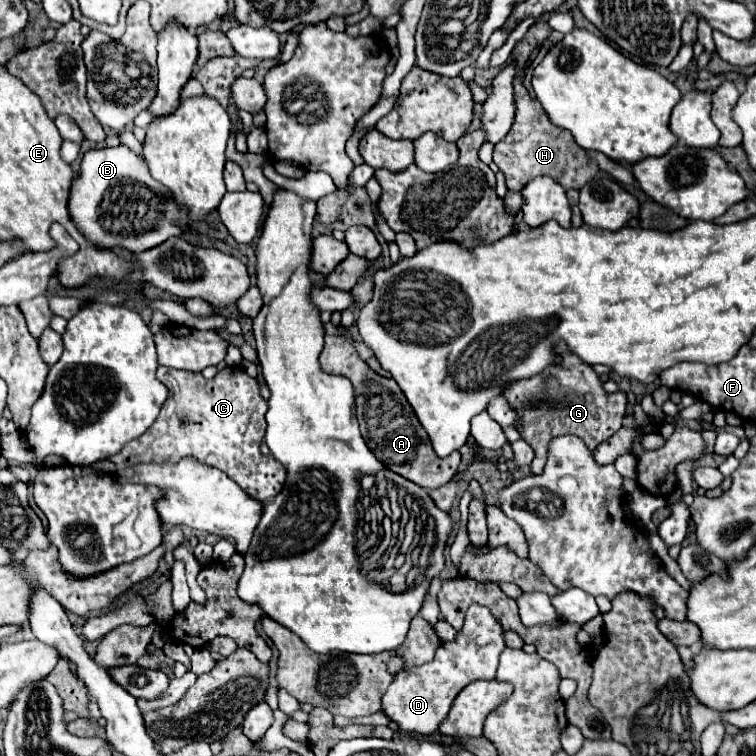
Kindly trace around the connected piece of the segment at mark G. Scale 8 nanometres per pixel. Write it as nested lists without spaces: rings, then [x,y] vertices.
[[[558,344],[558,352],[564,360],[560,364],[552,364],[548,372],[544,372],[548,376],[542,374],[540,380],[518,380],[504,392],[504,398],[520,416],[516,430],[522,432],[522,438],[536,452],[536,458],[530,464],[534,474],[544,470],[550,440],[564,434],[574,434],[582,438],[590,450],[594,450],[600,442],[608,440],[622,428],[622,418],[628,404],[624,392],[604,392],[602,382],[598,380],[598,374],[592,370],[592,366],[582,364],[582,360],[570,354],[564,344]]]

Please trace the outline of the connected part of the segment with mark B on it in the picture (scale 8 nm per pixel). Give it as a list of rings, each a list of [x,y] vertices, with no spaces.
[[[122,144],[116,148],[94,148],[84,154],[80,162],[80,172],[70,188],[68,212],[70,220],[80,230],[80,234],[84,234],[90,244],[106,250],[120,246],[130,252],[144,252],[162,244],[170,236],[182,236],[184,230],[178,226],[178,222],[188,224],[188,210],[178,206],[174,196],[170,196],[170,190],[166,190],[158,180],[150,176],[146,158],[134,154],[130,148]]]

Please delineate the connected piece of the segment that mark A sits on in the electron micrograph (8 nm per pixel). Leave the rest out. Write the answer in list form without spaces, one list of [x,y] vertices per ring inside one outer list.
[[[326,334],[324,348],[318,360],[324,372],[342,374],[352,382],[356,394],[356,418],[360,422],[362,438],[386,468],[428,490],[444,486],[454,478],[460,466],[460,452],[452,452],[446,458],[436,456],[434,448],[430,448],[430,438],[426,436],[426,430],[414,416],[414,410],[410,408],[410,402],[402,394],[402,390],[396,388],[396,382],[392,378],[376,374],[364,360],[360,360],[350,340],[336,334]]]

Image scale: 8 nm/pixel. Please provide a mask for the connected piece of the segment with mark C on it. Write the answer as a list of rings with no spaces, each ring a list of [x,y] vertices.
[[[160,366],[158,380],[162,380],[172,392],[162,406],[160,416],[150,430],[146,430],[138,440],[130,440],[122,452],[108,460],[118,468],[128,468],[144,462],[176,462],[182,456],[194,456],[200,462],[226,472],[250,498],[258,502],[268,502],[282,490],[286,468],[272,456],[260,454],[268,400],[260,396],[260,384],[256,378],[248,376],[238,366],[222,368],[212,380],[204,380],[202,374]]]

